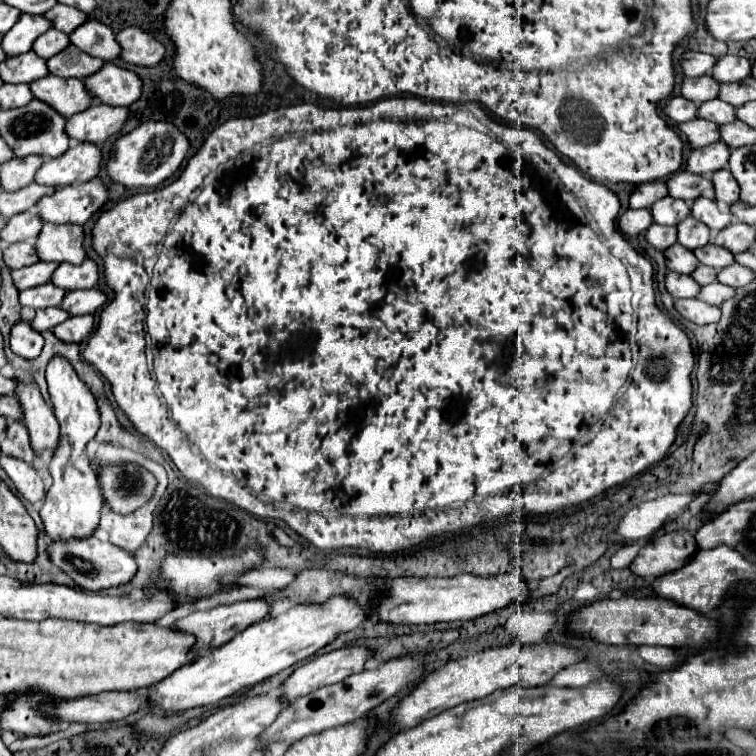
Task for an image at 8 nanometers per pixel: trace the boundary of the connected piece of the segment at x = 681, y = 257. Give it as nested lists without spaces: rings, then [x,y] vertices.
[[[673,244],[671,248],[667,248],[665,252],[665,266],[671,272],[679,272],[679,274],[691,274],[697,268],[697,258],[691,250],[683,248],[681,244]]]

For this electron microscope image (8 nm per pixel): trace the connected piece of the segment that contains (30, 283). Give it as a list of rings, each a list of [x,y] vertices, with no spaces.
[[[37,262],[33,266],[25,266],[25,268],[13,270],[11,278],[13,278],[15,288],[21,292],[25,288],[47,284],[55,268],[57,268],[57,264],[53,264],[53,262]]]

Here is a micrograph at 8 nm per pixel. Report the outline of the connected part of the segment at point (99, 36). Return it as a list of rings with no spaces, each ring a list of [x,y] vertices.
[[[93,18],[87,20],[85,24],[81,24],[79,28],[75,28],[69,34],[69,40],[81,52],[101,58],[101,60],[115,60],[115,58],[119,58],[119,52],[121,52],[113,30]]]

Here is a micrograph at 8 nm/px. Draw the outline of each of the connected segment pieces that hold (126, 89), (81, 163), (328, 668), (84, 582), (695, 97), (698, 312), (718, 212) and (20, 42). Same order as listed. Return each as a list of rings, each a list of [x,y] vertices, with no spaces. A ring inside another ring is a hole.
[[[111,62],[83,82],[97,102],[109,106],[129,106],[141,96],[141,80],[137,74]]]
[[[79,142],[59,156],[57,160],[47,160],[37,170],[35,182],[61,188],[73,182],[87,182],[99,174],[101,168],[101,148],[95,144]]]
[[[347,646],[313,658],[311,662],[299,666],[283,684],[283,698],[295,700],[323,686],[337,684],[347,676],[361,672],[365,662],[371,658],[371,648],[367,646]]]
[[[95,538],[55,540],[47,546],[47,552],[49,552],[51,564],[61,568],[83,590],[95,590],[97,592],[97,590],[113,588],[113,586],[129,582],[137,572],[137,566],[135,566],[129,552],[113,546],[111,542],[99,542]]]
[[[699,76],[699,78],[685,78],[681,84],[681,96],[701,104],[705,100],[713,100],[719,92],[719,82],[713,80],[711,76]]]
[[[689,298],[689,300],[675,300],[675,310],[687,318],[689,322],[693,324],[711,324],[711,322],[717,322],[721,318],[721,310],[717,306],[711,306],[711,304],[705,304],[697,298]]]
[[[697,198],[691,206],[691,216],[695,220],[701,220],[713,232],[719,232],[721,228],[725,228],[733,222],[733,216],[725,208],[719,208],[719,204],[709,198]]]
[[[21,14],[17,24],[3,36],[1,46],[7,56],[17,56],[29,52],[35,38],[51,28],[51,22],[45,16],[25,16]]]

